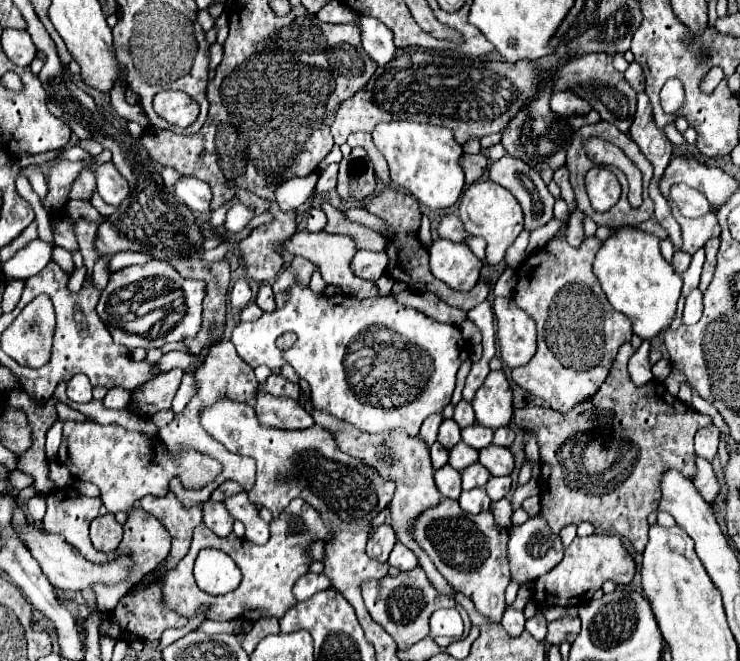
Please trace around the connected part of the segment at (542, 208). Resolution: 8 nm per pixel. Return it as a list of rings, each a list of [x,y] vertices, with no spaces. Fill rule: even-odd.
[[[505,155],[489,167],[489,179],[515,195],[515,199],[523,207],[527,229],[537,229],[549,223],[549,219],[553,217],[555,199],[537,171],[527,163]]]

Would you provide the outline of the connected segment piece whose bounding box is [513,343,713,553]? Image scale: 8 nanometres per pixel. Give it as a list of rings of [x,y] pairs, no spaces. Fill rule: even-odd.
[[[625,343],[625,345],[619,349],[619,353],[617,353],[617,357],[615,357],[615,363],[613,363],[613,367],[611,367],[611,371],[609,371],[609,377],[607,377],[605,383],[599,387],[599,391],[597,391],[591,399],[585,399],[583,403],[577,403],[569,413],[553,411],[551,407],[523,407],[523,409],[517,409],[517,411],[515,411],[513,421],[515,421],[521,429],[527,427],[527,429],[533,429],[533,431],[537,433],[537,441],[539,441],[539,449],[541,449],[541,463],[543,463],[543,469],[549,473],[549,479],[547,479],[547,483],[549,483],[549,499],[543,499],[543,501],[541,501],[541,505],[543,505],[543,507],[541,507],[541,513],[543,513],[543,517],[547,519],[551,531],[553,531],[553,533],[559,533],[563,527],[567,527],[567,525],[571,525],[571,523],[579,525],[579,523],[583,523],[583,521],[589,521],[589,523],[597,529],[597,533],[615,533],[615,535],[619,535],[619,537],[625,537],[625,539],[631,541],[631,545],[633,545],[633,549],[635,549],[637,553],[642,553],[648,541],[649,524],[647,517],[649,517],[649,513],[657,509],[661,499],[661,477],[663,477],[663,473],[669,471],[669,469],[677,469],[679,473],[683,473],[687,479],[693,481],[695,475],[697,475],[694,449],[695,433],[697,433],[699,427],[709,427],[709,425],[713,425],[713,423],[711,423],[711,417],[709,417],[709,415],[703,415],[703,413],[695,411],[693,407],[685,405],[683,401],[679,401],[677,397],[673,397],[673,395],[665,389],[665,385],[663,385],[661,381],[651,381],[651,383],[647,383],[647,385],[643,385],[643,387],[635,387],[633,381],[629,379],[629,373],[627,373],[627,361],[629,361],[631,355],[633,355],[633,347],[631,347],[631,343]]]

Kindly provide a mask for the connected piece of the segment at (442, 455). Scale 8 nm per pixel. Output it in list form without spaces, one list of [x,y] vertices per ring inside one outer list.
[[[433,443],[433,447],[431,447],[431,461],[433,461],[433,469],[441,469],[449,461],[449,451],[441,443]]]

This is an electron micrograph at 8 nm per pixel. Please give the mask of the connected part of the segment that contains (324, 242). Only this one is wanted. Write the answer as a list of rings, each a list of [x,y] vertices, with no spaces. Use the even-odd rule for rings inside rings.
[[[297,231],[283,247],[293,255],[301,255],[315,263],[327,285],[335,285],[345,291],[347,267],[357,251],[355,239],[351,235]]]

